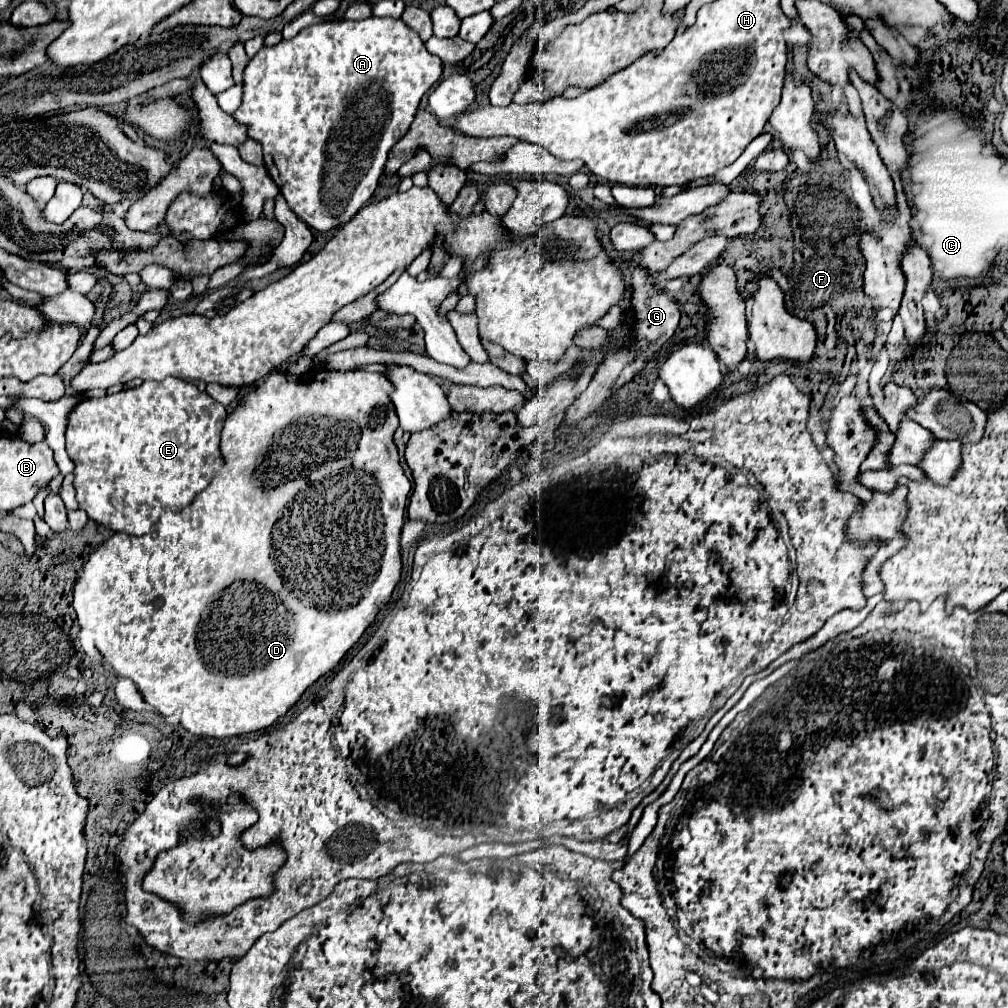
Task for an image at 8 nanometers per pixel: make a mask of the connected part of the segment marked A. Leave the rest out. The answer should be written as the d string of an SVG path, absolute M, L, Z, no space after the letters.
M367 17L361 21L323 21L317 25L309 25L301 29L293 39L285 41L281 39L273 47L261 47L259 53L249 59L245 71L243 71L243 99L233 113L235 121L247 127L247 137L261 143L263 147L263 159L265 159L265 169L271 175L271 179L277 183L281 195L287 199L291 211L303 219L309 227L321 233L329 233L331 229L339 229L345 223L349 223L357 211L371 199L379 177L383 175L383 167L387 161L389 149L409 131L409 125L419 109L421 97L439 81L441 77L441 59L433 53L429 53L421 41L421 37L409 29L401 19L391 19L391 17Z

